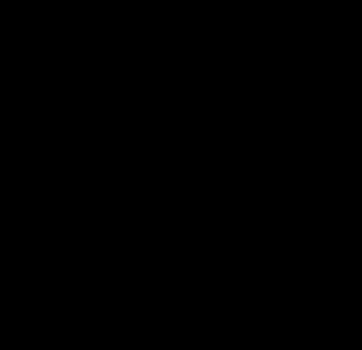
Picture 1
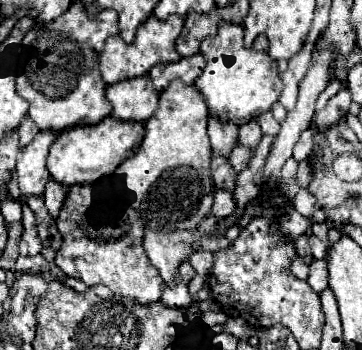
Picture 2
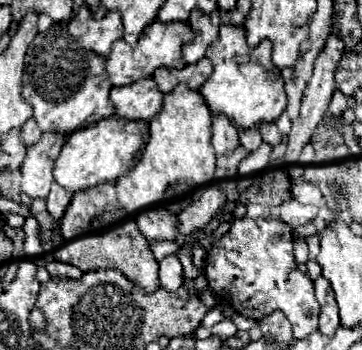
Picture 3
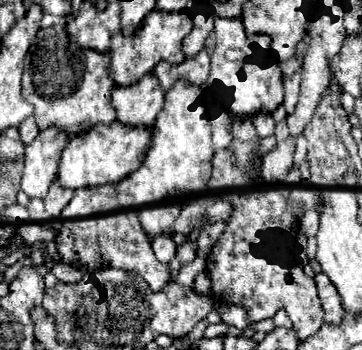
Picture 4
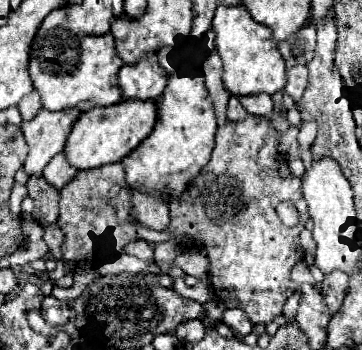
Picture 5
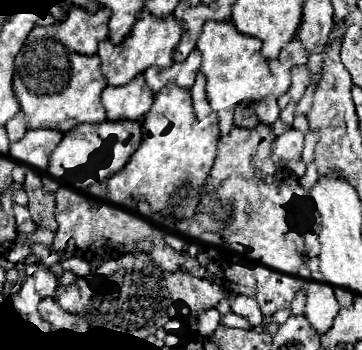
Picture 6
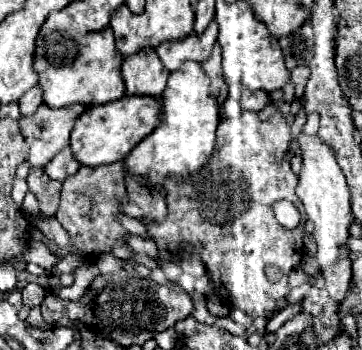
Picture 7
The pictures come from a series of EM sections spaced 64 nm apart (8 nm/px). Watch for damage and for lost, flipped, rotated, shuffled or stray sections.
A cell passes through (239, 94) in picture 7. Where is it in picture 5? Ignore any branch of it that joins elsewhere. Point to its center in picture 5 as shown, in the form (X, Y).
(260, 105)

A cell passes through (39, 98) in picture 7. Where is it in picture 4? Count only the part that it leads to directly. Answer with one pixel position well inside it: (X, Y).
(29, 132)

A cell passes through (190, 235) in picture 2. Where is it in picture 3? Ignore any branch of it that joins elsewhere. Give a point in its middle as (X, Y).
(154, 224)

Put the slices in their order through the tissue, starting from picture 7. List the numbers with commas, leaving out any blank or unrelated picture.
7, 5, 6, 4, 3, 2

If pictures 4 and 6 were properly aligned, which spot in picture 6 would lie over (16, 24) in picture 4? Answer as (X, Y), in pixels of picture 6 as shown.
(4, 27)

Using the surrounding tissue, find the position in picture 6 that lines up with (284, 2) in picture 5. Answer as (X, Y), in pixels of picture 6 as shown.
(274, 12)

